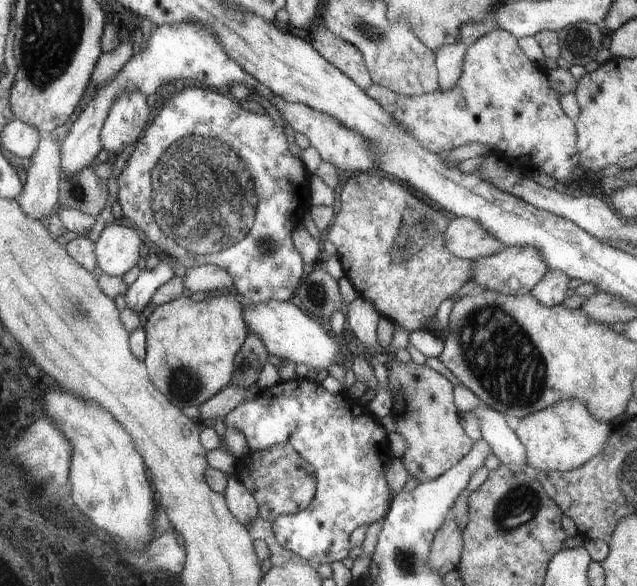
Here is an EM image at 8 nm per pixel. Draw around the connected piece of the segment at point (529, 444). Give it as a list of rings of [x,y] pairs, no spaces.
[[[579,398],[563,400],[562,403],[531,413],[520,419],[519,426],[514,429],[519,440],[526,448],[529,471],[544,471],[545,473],[553,471],[567,472],[579,468],[579,466],[591,460],[593,456],[597,456],[606,447],[606,443],[609,442],[609,438],[613,434],[613,424],[598,421],[590,412],[590,409],[587,408],[587,405],[583,404],[583,401]]]

